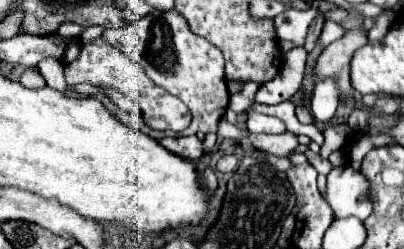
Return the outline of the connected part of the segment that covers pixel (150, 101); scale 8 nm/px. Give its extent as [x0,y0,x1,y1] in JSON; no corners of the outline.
[64,36,190,132]

